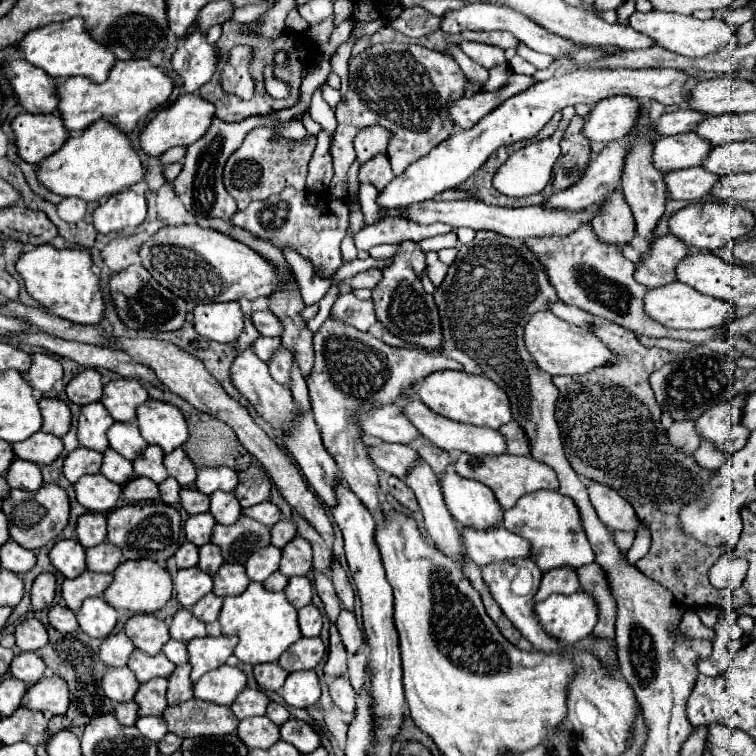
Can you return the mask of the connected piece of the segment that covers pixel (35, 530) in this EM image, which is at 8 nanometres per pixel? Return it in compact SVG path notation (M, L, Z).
M42 484L40 490L10 490L10 496L2 502L2 512L8 518L10 538L28 550L46 546L50 540L58 538L68 522L68 494L58 484Z

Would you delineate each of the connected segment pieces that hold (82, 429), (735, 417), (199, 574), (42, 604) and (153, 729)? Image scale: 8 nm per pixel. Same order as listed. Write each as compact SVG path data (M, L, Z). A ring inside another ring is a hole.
M100 402L86 404L78 416L78 442L84 448L92 448L96 452L104 452L108 448L106 432L114 424L112 416ZM106 442L106 444L96 444Z
M738 394L736 398L712 406L712 410L706 410L696 420L696 428L702 438L712 440L728 454L738 452L750 434L750 430L742 424L742 408L746 404L746 398L748 394Z
M196 566L178 570L174 578L174 592L176 592L178 602L184 608L190 608L192 604L196 604L210 590L212 590L212 576L208 576Z
M40 574L34 580L34 586L30 590L30 602L32 610L42 610L48 608L54 600L56 594L56 578L54 574Z
M144 716L136 720L136 728L146 736L152 738L154 742L160 742L164 738L164 734L168 732L166 722L162 716Z

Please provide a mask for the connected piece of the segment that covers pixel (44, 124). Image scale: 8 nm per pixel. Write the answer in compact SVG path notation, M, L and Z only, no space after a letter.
M20 112L12 120L12 130L16 136L18 156L30 164L40 162L40 158L48 158L48 154L64 146L64 138L68 138L68 130L64 130L64 122L60 122L60 116L56 112Z

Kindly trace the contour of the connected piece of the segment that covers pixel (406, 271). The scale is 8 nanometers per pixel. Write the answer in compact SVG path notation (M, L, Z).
M402 242L400 252L394 256L394 264L384 272L382 282L374 288L374 308L378 320L388 332L402 338L410 348L422 348L424 352L442 350L442 326L434 296L428 296L420 282L420 270L424 270L424 252L416 242Z

